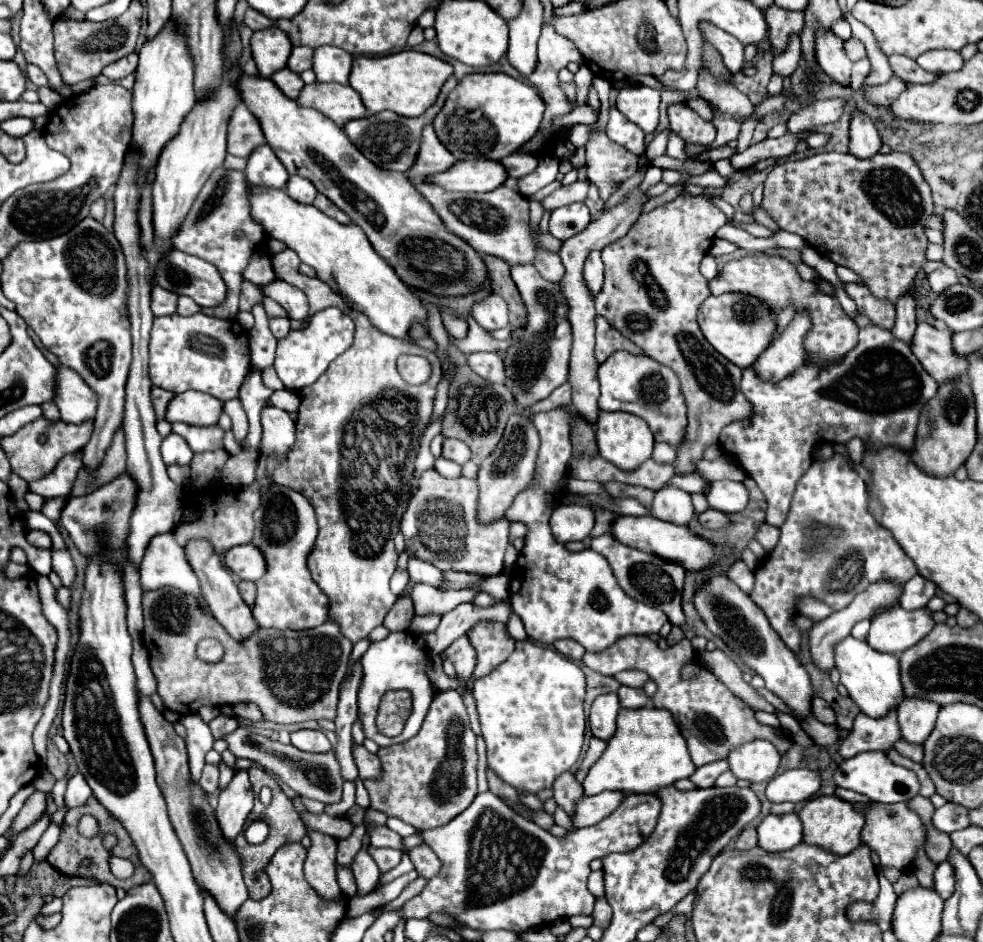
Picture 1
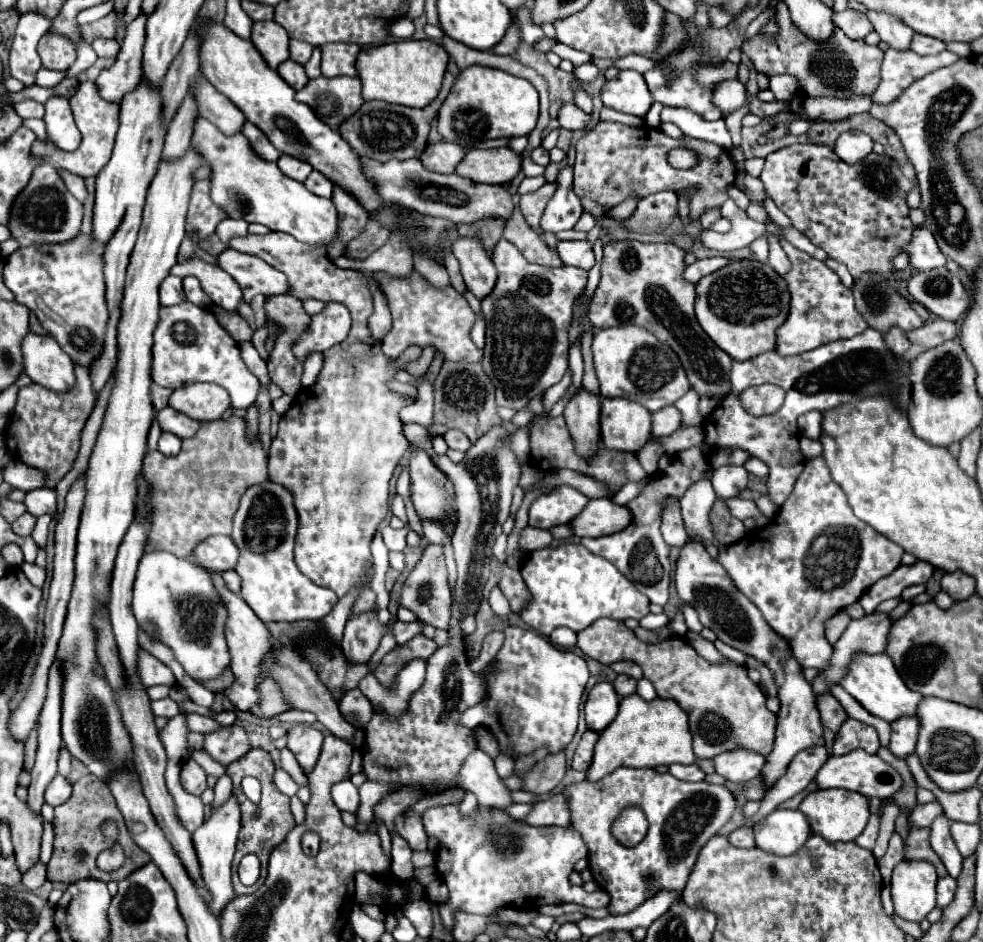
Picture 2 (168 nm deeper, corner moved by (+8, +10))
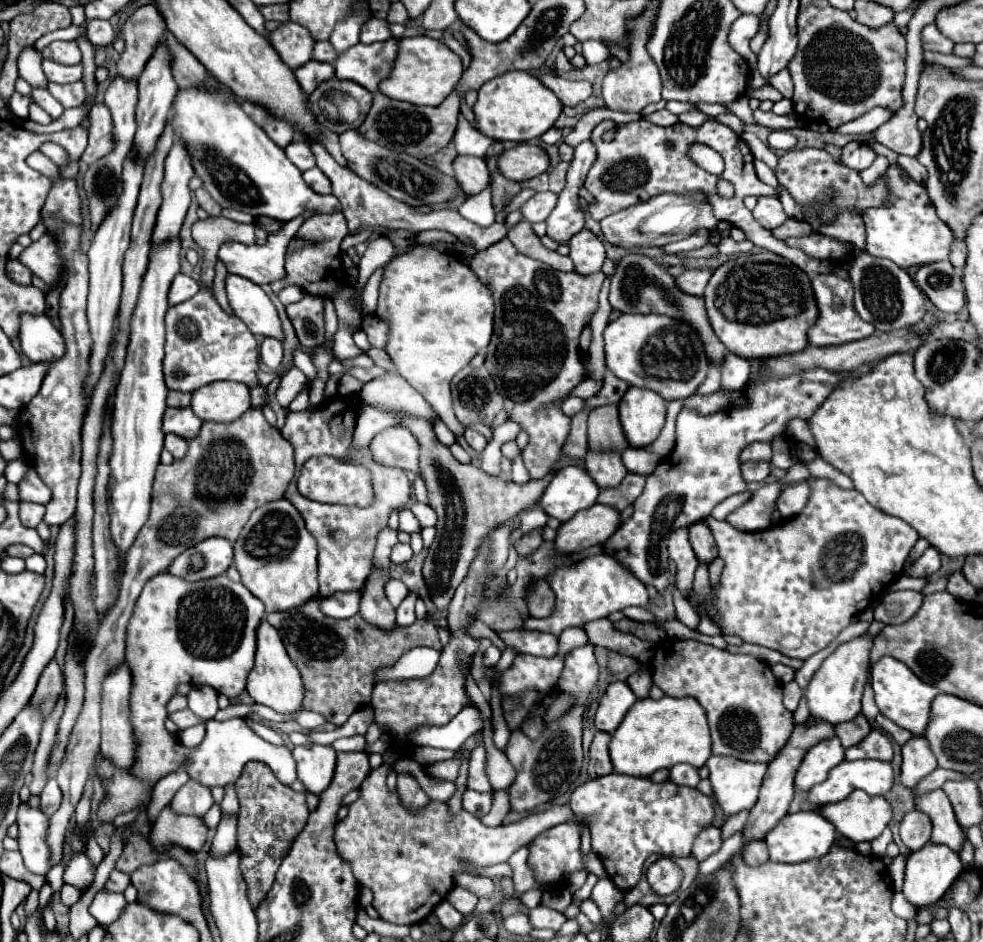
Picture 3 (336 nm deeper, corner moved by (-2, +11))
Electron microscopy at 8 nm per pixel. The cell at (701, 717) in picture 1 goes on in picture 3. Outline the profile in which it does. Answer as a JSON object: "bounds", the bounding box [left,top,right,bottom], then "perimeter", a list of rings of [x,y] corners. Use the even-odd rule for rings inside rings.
{"bounds":[654,639,794,763],"perimeter":[[[672,639],[656,647],[654,685],[668,697],[694,697],[708,715],[712,753],[770,763],[790,739],[794,715],[782,703],[782,689],[770,665],[750,655],[732,655],[700,641]]]}

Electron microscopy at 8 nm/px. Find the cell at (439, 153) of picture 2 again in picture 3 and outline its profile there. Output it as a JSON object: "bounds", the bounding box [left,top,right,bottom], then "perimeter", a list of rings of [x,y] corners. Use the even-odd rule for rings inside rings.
{"bounds":[454,155,490,195],"perimeter":[[[458,155],[454,159],[454,173],[466,195],[476,195],[484,191],[490,183],[490,171],[484,159]]]}

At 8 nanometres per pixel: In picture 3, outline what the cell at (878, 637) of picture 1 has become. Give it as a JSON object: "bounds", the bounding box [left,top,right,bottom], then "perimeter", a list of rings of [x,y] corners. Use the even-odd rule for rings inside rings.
{"bounds":[806,635,872,725],"perimeter":[[[860,635],[848,643],[842,643],[830,657],[824,659],[824,663],[818,667],[818,671],[812,675],[808,687],[806,687],[806,703],[810,709],[810,715],[818,721],[826,721],[830,725],[852,721],[862,713],[862,693],[868,679],[868,665],[870,665],[870,649],[872,649],[872,637]]]}

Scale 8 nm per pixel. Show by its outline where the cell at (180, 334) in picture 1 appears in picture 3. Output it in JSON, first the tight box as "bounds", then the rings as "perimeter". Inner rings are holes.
{"bounds":[164,289,258,393],"perimeter":[[[210,289],[200,291],[188,301],[174,305],[166,313],[166,357],[164,357],[164,381],[170,391],[192,393],[212,381],[228,379],[240,381],[248,387],[258,385],[258,344],[244,321],[236,315],[228,315],[218,305]]]}

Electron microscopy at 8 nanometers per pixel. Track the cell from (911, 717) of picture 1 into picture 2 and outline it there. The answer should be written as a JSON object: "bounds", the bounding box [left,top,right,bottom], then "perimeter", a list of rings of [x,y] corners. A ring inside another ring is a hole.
{"bounds":[890,716,920,758],"perimeter":[[[916,716],[900,718],[892,722],[892,738],[890,738],[890,752],[898,758],[906,758],[916,748],[920,722]]]}

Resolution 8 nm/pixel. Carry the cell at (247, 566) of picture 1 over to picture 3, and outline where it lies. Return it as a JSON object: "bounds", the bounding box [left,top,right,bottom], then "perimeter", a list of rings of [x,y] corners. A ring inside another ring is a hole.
{"bounds":[168,537,234,581],"perimeter":[[[210,537],[174,559],[168,573],[186,581],[210,579],[226,573],[234,561],[232,543],[222,537]]]}

